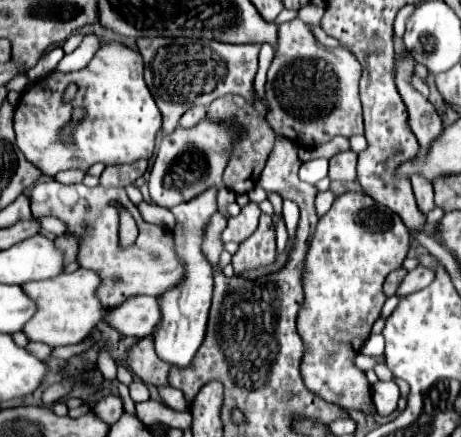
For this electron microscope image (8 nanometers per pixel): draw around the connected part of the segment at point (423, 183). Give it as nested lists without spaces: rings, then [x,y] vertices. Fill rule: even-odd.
[[[415,173],[415,175],[411,175],[411,185],[413,185],[415,199],[417,199],[417,203],[419,203],[419,209],[421,209],[423,213],[431,211],[431,207],[435,207],[431,181],[427,181],[421,173]]]

